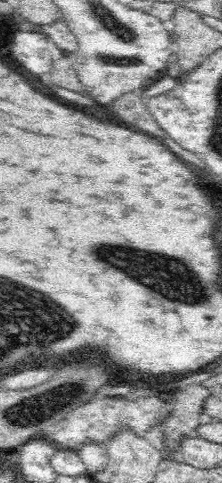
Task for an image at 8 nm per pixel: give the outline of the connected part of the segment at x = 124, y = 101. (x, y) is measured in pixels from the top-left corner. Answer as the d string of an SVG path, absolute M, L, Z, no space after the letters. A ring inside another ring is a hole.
M130 94L130 96L124 96L120 100L116 100L114 104L114 113L122 118L125 122L133 124L150 135L165 139L168 134L162 129L159 129L154 117L148 111L145 105L145 100L140 94ZM151 120L151 122L146 122Z

